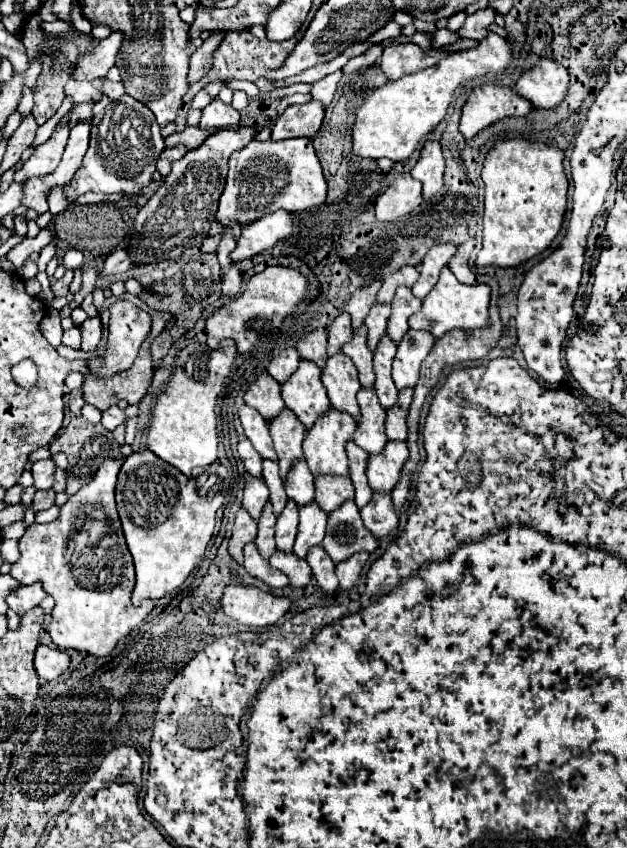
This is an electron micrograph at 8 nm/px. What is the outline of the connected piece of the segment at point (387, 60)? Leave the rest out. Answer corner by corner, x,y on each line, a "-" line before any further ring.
414,42
394,44
384,50
382,60
380,60
380,68
388,80
398,80
404,74
412,74
412,72
424,70
424,68
430,68
446,56
448,56
446,52
434,50
434,48
424,50

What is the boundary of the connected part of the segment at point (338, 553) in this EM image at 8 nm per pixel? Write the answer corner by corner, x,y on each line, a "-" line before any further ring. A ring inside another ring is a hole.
354,500
344,502
340,510
334,510
334,514
328,516
328,528
322,540
322,548
330,554
330,558
336,564
350,558
354,552
372,552
376,546
378,542
372,536
372,532
364,528

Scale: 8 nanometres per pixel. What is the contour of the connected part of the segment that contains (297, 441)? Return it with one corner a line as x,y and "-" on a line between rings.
284,408
272,422
270,434
274,440
274,450
278,454
280,476
284,478
290,466
302,458
302,440
304,440
304,424
292,414
292,410

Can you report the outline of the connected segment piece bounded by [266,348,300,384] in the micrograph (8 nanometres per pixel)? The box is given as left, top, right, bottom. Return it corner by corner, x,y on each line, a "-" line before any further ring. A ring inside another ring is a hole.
288,348
284,352
280,352
276,358
272,358
272,362
266,366
266,370
280,382
284,384
290,374
298,368
298,362
300,362
300,356
298,356
298,350
296,348

